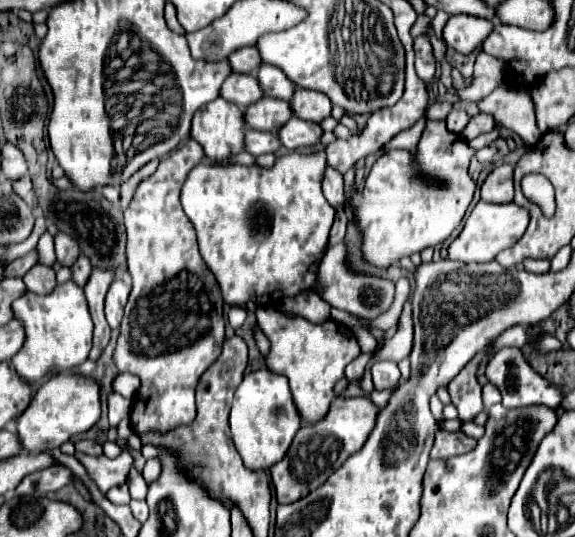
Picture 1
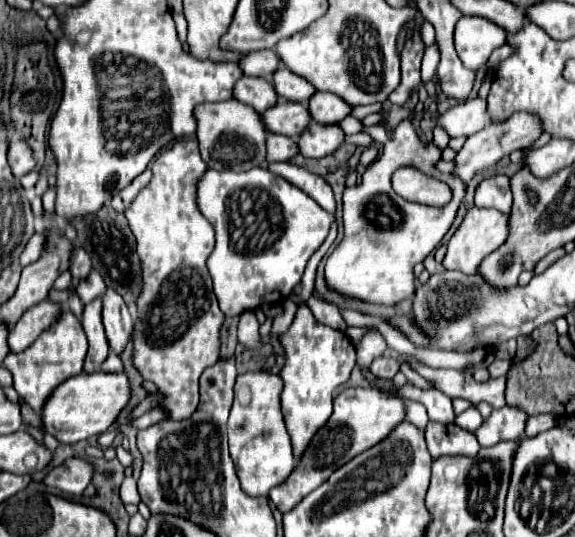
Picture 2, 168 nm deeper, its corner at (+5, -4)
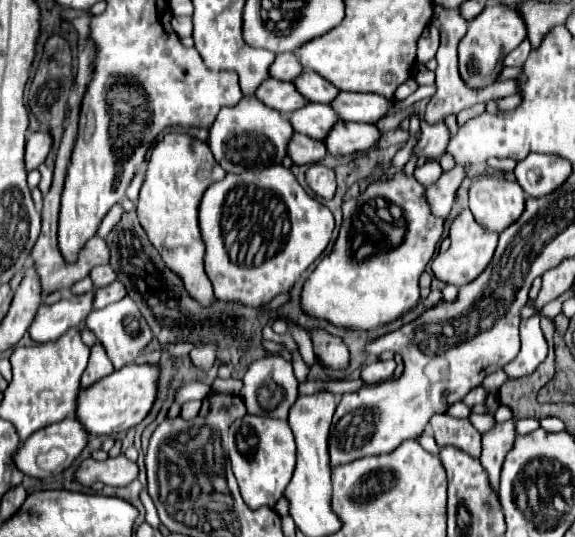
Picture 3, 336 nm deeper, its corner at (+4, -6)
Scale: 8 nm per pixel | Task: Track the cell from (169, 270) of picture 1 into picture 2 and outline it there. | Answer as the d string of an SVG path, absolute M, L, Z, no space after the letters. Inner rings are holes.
M195 138L177 140L171 148L163 150L153 162L151 182L137 194L137 198L125 208L129 228L137 240L137 254L141 262L141 294L137 296L137 320L133 324L133 366L143 376L157 386L163 394L159 408L167 412L169 420L191 418L199 404L199 376L205 368L213 366L219 360L221 350L221 326L223 312L217 306L213 294L211 278L205 266L207 256L215 244L213 226L201 216L195 206L195 182L207 170L201 160L199 146Z

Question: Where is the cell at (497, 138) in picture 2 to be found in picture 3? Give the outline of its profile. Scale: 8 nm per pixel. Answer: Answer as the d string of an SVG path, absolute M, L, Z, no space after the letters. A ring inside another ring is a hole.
M454 166L450 172L444 172L438 182L434 182L432 186L426 188L424 192L424 198L430 206L430 210L434 212L434 216L448 216L452 204L454 204L454 196L456 196L456 190L460 186L460 182L464 180L466 176L466 168L464 166Z

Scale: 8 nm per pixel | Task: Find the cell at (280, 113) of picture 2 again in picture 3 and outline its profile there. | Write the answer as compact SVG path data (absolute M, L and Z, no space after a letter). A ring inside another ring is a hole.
M310 102L298 112L294 112L290 116L290 122L296 132L322 140L330 132L330 128L334 128L334 124L338 122L338 116L330 104Z

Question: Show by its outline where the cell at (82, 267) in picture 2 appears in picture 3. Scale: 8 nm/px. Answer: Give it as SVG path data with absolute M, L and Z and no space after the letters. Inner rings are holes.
M100 266L100 268L94 268L94 272L90 272L90 278L94 282L94 288L104 288L104 286L116 282L118 274L110 266Z

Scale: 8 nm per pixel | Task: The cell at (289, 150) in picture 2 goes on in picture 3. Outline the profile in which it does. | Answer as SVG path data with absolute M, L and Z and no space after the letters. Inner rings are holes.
M294 134L288 144L288 156L294 164L316 164L326 156L326 144L322 140L314 140L310 136Z

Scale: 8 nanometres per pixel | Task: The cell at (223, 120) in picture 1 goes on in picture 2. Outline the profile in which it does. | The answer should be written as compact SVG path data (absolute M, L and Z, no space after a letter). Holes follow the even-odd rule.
M225 100L215 104L201 104L195 110L197 140L203 162L213 170L245 172L265 164L265 126L261 116L247 104L237 100Z

